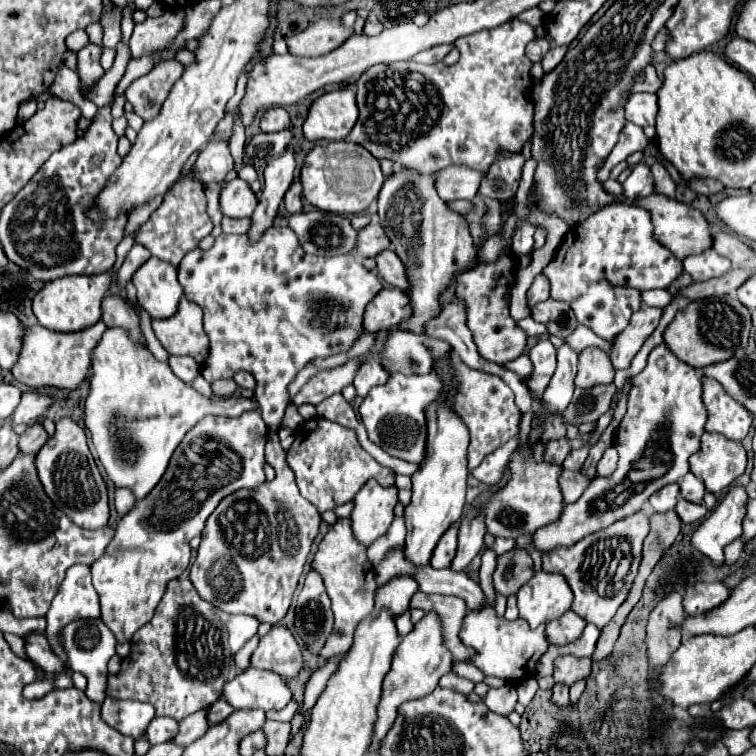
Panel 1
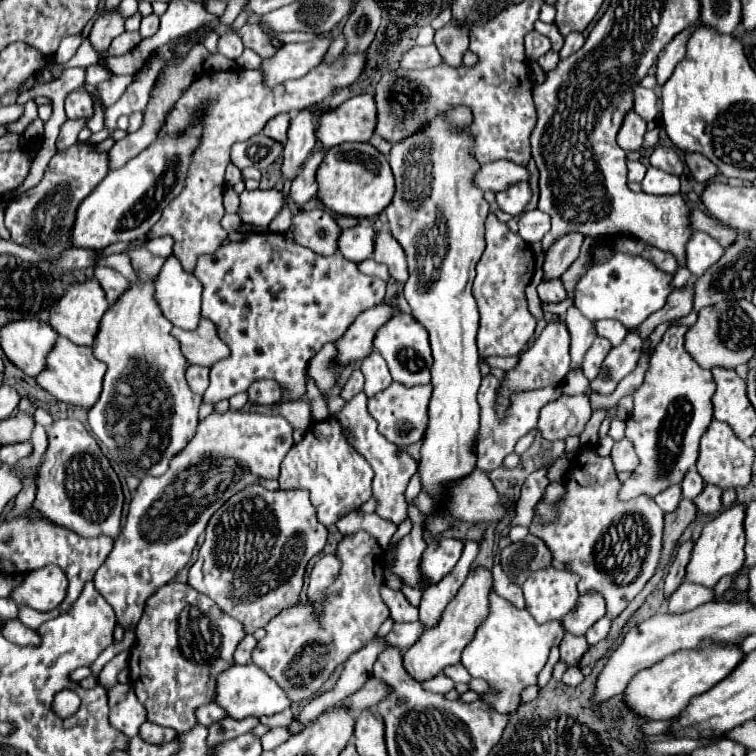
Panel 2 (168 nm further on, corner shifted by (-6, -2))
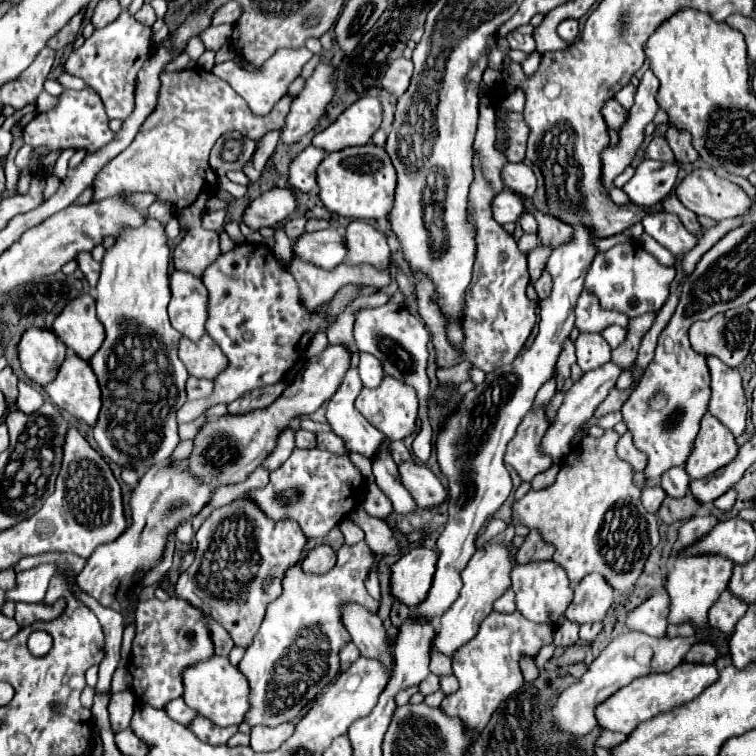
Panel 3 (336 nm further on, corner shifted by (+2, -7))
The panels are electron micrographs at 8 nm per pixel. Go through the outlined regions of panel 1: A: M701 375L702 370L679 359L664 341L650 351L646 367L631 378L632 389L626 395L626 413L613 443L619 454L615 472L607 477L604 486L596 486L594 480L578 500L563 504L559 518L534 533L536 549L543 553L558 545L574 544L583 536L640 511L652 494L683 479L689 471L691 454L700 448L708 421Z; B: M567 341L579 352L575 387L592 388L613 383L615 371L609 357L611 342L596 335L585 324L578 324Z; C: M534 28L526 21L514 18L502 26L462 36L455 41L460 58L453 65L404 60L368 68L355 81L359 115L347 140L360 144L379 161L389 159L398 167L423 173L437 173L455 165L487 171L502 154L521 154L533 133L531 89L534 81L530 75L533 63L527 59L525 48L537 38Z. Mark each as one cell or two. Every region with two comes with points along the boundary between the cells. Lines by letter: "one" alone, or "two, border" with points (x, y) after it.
A: one
B: two, border (579, 353), (584, 347), (592, 345), (600, 347), (608, 353)
C: one

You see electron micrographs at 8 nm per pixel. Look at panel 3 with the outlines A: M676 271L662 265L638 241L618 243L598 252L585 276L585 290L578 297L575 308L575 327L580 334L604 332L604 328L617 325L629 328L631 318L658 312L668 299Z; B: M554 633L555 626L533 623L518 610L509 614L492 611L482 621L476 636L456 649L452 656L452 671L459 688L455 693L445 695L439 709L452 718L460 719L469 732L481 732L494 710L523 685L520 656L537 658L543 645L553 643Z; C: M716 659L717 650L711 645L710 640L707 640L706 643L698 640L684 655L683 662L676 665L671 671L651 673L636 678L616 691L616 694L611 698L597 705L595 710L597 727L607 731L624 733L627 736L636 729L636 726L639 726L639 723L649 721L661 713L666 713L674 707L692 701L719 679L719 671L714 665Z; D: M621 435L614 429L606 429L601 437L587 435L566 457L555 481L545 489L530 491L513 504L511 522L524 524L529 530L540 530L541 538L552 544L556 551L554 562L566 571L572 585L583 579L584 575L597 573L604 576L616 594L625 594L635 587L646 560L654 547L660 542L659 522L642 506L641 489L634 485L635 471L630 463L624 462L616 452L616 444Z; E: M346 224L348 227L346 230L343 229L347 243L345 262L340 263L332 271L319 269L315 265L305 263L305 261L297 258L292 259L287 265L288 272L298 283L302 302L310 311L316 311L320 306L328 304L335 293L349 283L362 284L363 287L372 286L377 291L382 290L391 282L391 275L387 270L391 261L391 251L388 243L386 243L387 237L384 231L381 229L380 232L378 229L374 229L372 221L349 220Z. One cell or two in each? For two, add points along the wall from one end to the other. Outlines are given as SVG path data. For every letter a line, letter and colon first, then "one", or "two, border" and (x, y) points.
A: two, border (586, 289), (595, 296), (603, 308), (617, 310), (630, 318)
B: one
C: two, border (683, 662), (691, 661), (713, 664)
D: one
E: two, border (345, 262), (352, 265), (370, 265), (379, 270), (386, 270)

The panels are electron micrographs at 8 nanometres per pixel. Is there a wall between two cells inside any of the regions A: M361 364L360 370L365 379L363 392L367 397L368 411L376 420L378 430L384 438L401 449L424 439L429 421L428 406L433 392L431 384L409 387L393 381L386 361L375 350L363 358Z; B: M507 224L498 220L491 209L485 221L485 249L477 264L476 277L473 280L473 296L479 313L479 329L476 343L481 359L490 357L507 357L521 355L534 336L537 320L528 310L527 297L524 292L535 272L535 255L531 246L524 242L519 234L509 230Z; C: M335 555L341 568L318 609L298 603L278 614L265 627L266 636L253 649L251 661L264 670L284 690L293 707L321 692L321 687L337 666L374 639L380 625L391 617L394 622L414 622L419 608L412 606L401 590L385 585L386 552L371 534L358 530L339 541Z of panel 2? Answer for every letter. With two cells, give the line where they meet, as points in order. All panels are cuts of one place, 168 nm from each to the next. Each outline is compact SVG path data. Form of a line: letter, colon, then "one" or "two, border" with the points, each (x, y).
A: two, border (392, 380), (384, 389), (373, 393), (367, 398)
B: one
C: two, border (384, 585), (379, 588), (379, 592), (381, 600), (387, 607), (389, 616)

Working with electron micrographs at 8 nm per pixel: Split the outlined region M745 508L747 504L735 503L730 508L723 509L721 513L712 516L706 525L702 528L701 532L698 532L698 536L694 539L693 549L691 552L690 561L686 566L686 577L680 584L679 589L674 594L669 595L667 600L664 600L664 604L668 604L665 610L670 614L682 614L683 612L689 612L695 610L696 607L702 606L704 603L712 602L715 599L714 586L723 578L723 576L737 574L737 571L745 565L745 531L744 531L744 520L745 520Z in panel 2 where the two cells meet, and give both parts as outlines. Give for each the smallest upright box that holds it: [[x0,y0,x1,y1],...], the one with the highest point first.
[[686,501,747,589],[664,579,715,614]]

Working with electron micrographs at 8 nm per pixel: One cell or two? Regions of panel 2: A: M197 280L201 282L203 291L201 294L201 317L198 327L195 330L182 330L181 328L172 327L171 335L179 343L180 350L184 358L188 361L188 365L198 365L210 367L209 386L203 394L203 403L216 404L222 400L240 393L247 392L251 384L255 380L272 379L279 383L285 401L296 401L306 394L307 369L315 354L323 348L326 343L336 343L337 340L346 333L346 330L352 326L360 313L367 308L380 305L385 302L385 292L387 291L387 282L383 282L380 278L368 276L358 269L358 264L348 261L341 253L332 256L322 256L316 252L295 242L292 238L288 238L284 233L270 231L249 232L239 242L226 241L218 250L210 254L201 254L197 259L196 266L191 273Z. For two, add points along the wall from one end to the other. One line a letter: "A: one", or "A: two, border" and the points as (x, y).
A: two, border (201, 317), (207, 317), (212, 322), (215, 332), (229, 350), (226, 357), (210, 367)

